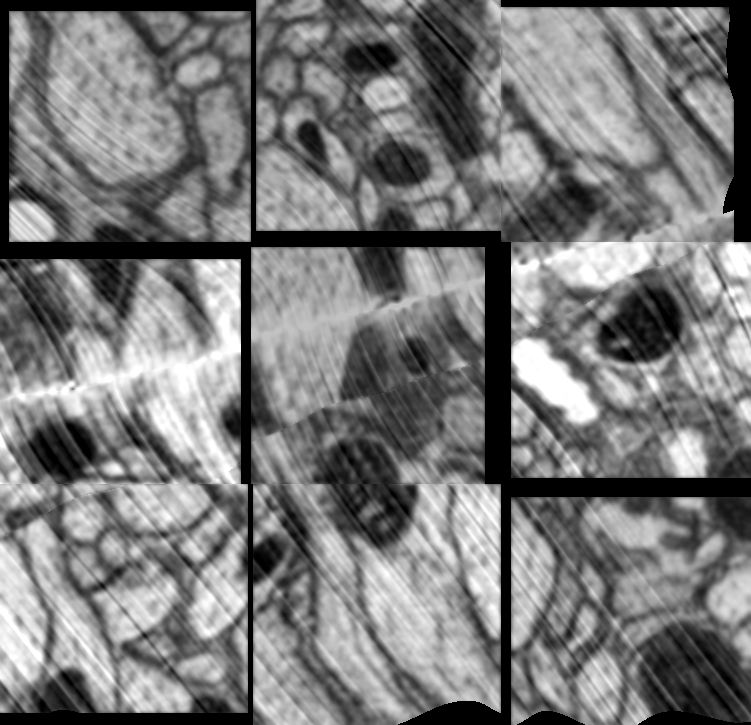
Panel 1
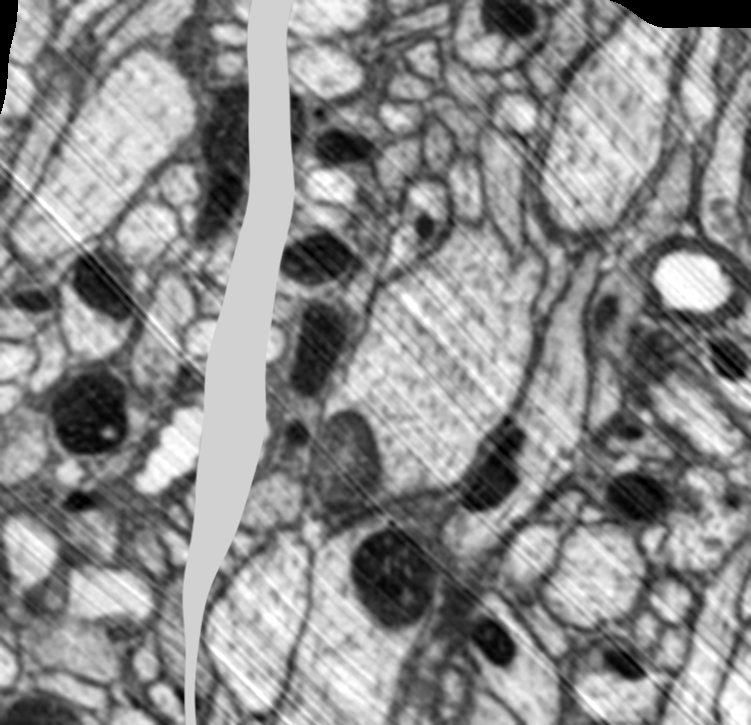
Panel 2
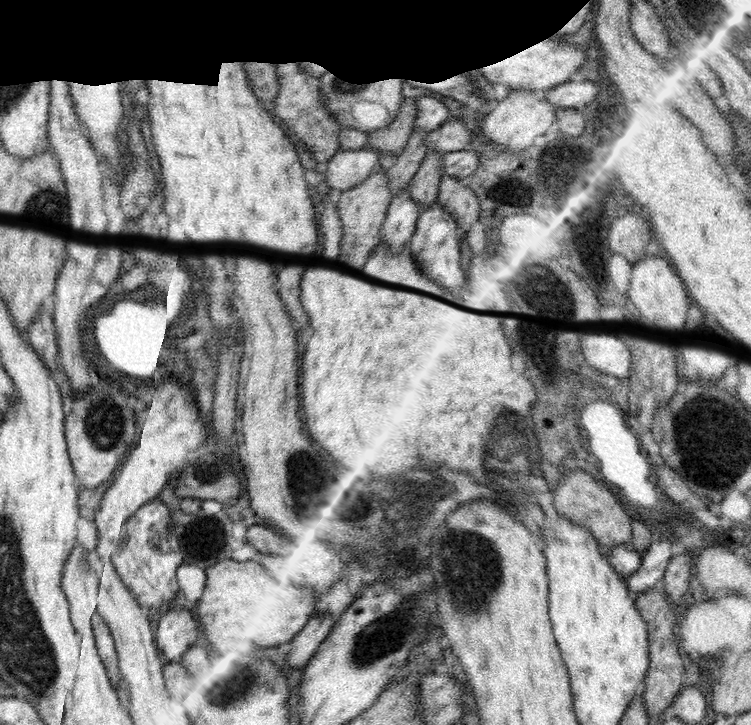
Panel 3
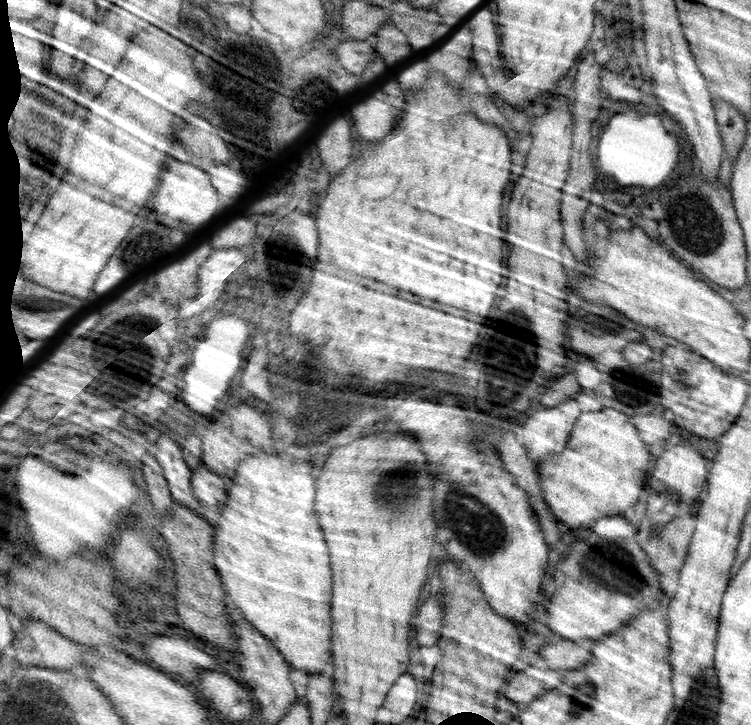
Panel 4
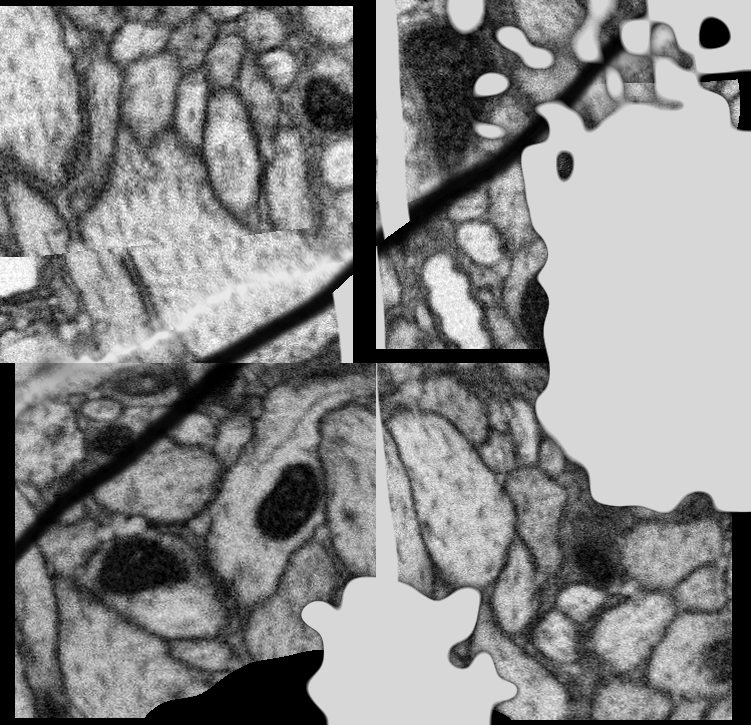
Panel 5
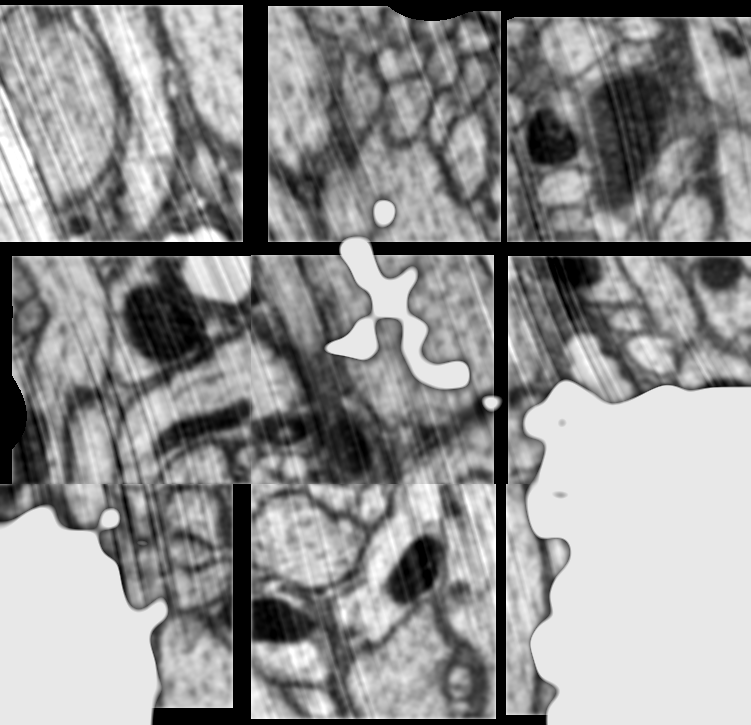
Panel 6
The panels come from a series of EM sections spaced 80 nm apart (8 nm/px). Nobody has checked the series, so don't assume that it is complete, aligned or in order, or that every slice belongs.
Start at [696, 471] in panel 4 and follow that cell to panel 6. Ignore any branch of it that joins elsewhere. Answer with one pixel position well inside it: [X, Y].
[192, 512]

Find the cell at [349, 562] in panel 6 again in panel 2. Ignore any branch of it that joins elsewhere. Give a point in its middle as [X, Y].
[601, 571]

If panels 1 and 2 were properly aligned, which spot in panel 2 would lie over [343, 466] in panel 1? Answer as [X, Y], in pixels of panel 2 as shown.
[409, 557]

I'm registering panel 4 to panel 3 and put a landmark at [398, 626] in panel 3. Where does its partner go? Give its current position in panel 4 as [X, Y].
[478, 529]

